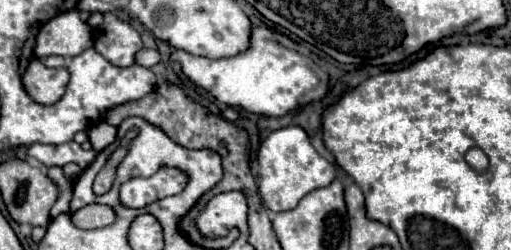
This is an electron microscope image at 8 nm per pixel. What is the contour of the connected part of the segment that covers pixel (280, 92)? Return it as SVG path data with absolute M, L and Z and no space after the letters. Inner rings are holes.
M253 28L249 38L249 48L231 58L205 58L193 56L183 50L173 50L171 60L181 62L183 72L201 88L211 92L219 102L241 106L247 112L261 114L267 118L281 118L291 110L309 102L323 100L329 90L327 74L309 58L295 50L287 50L275 42L269 28Z

